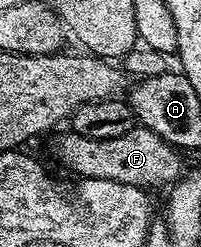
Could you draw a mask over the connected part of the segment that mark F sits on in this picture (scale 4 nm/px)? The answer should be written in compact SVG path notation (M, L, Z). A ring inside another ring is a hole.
M137 127L126 131L126 135L118 135L114 139L86 139L82 135L71 131L65 131L56 141L56 157L72 173L77 173L77 178L83 179L114 179L118 183L130 183L141 187L148 185L171 186L173 181L177 181L182 172L180 166L181 154L176 146L166 143L149 129Z

